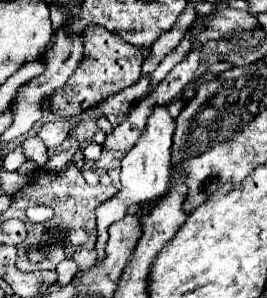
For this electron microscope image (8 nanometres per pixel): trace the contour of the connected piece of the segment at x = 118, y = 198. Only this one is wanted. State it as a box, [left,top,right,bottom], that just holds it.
[96,105,174,261]

